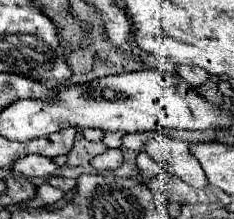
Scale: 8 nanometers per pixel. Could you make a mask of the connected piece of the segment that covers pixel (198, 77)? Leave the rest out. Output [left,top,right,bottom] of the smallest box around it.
[178,65,208,87]

